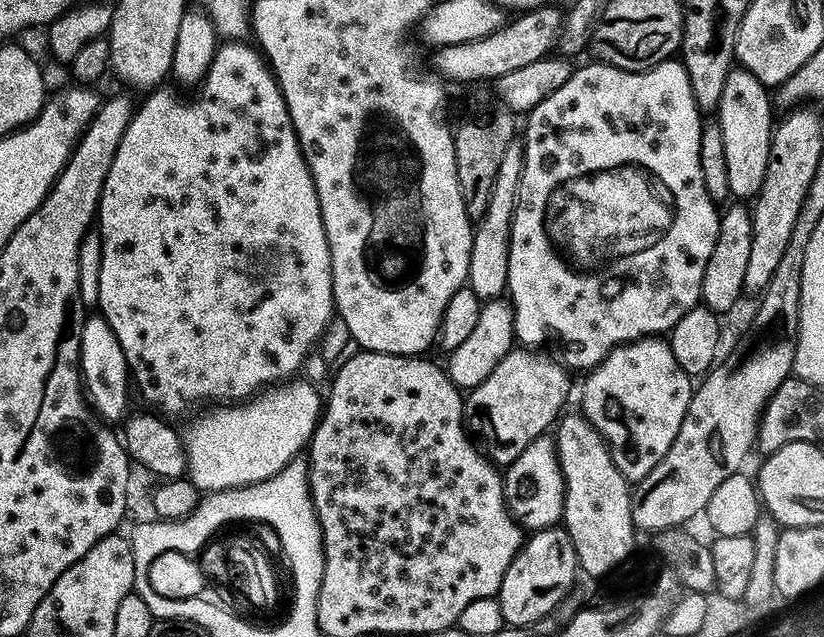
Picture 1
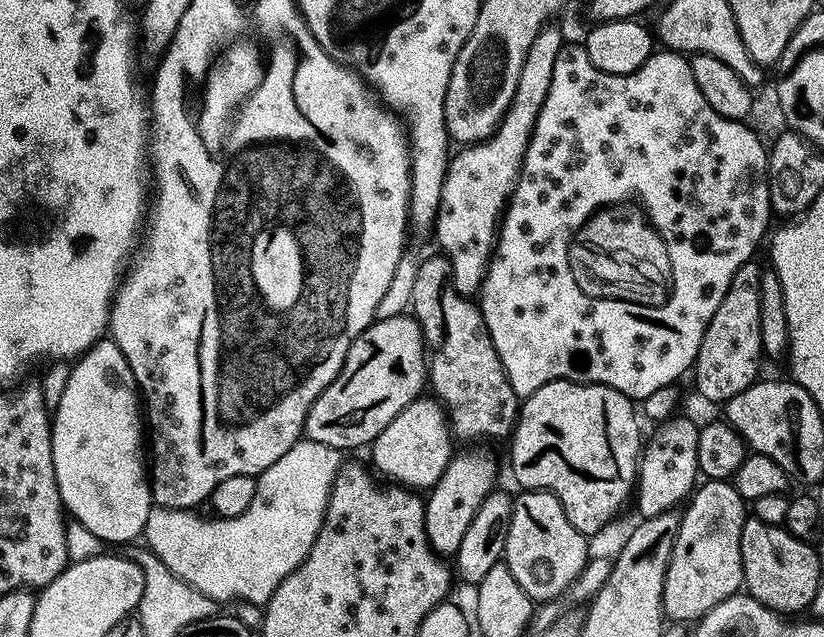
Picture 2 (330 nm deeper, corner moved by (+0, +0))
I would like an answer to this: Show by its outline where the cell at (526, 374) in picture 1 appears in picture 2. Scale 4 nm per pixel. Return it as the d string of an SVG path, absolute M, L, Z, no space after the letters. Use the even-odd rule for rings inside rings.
M469 447L469 452L453 455L452 460L446 466L442 478L433 486L426 496L424 506L424 525L428 534L428 540L432 548L445 558L455 557L456 551L462 546L462 537L466 535L466 529L470 527L470 522L474 522L474 514L478 514L478 506L497 487L496 484L496 460L490 453L486 452L485 447Z

